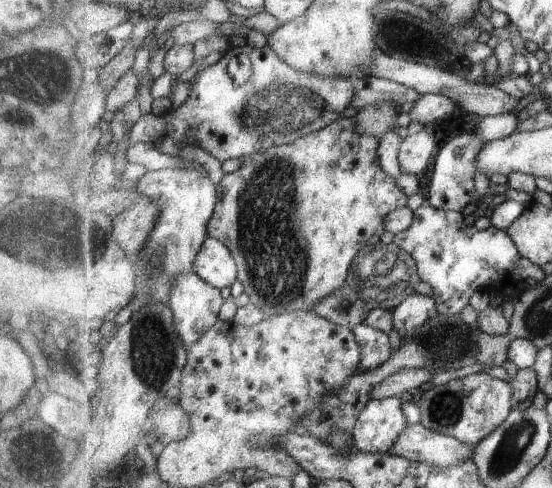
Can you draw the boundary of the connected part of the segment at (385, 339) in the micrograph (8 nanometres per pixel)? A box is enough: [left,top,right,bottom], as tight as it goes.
[351,323,393,373]

